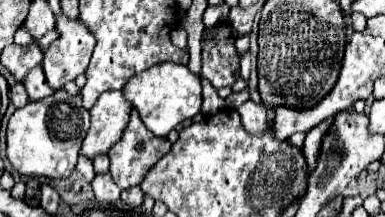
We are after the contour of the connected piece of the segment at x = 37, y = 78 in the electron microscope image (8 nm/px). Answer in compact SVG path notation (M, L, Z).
M42 66L32 68L32 70L26 74L26 78L24 78L22 84L24 84L26 90L28 90L29 100L42 100L44 96L50 96L50 94L54 93L54 90L52 90L48 82L46 82L45 74L42 72Z

